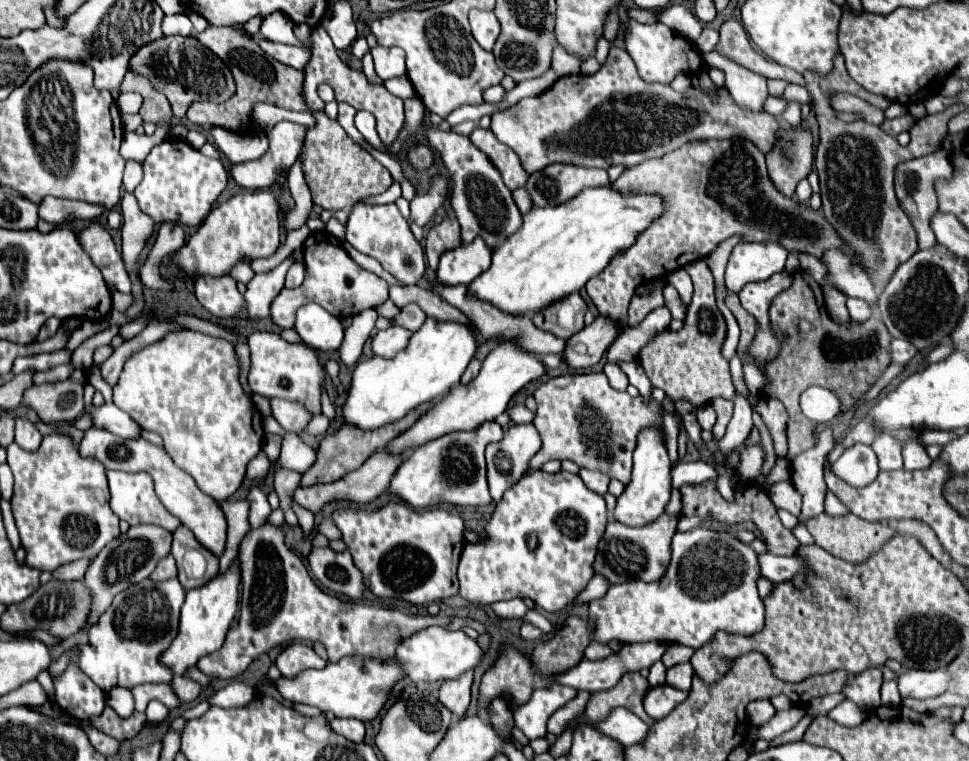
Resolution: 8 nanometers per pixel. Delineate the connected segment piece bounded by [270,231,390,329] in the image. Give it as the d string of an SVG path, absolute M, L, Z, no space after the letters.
M320 231L318 237L316 233L312 233L304 243L303 256L307 273L302 285L296 289L282 289L280 295L272 301L270 311L272 311L272 321L276 325L284 329L294 327L294 313L298 311L298 307L309 302L322 305L328 313L332 313L338 319L346 319L346 317L354 317L364 309L374 309L388 299L390 285L384 279L376 277L374 273L358 267L348 257L348 253L344 251L342 243L336 237L324 231Z

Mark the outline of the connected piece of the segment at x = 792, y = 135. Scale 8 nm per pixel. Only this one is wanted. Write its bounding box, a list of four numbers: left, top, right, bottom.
[766,123,812,197]

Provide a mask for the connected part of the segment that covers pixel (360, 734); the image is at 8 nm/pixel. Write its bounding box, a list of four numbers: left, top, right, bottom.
[330,719,364,743]

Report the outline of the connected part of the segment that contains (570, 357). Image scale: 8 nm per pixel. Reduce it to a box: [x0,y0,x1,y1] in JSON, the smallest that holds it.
[564,317,618,369]

